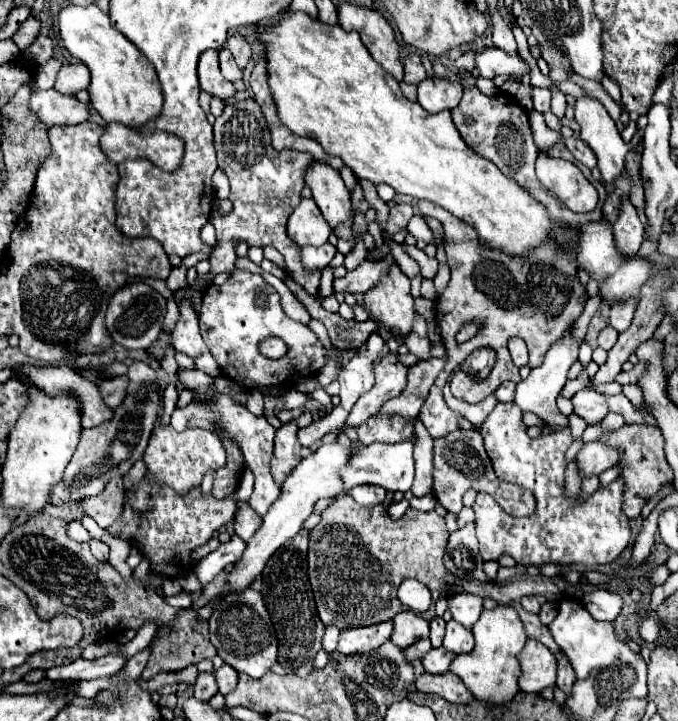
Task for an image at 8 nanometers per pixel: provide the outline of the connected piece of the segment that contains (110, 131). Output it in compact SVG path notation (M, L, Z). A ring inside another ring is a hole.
M105 124L99 140L103 154L119 164L129 158L149 158L159 168L171 172L183 158L183 142L169 132L153 132L149 136L135 132L123 124Z

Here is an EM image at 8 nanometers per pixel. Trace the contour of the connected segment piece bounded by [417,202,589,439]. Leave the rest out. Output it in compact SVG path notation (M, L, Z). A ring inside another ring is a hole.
M419 202L419 212L425 216L433 216L443 224L443 246L447 252L447 264L451 268L451 280L441 298L435 302L437 322L441 328L443 344L449 352L449 360L443 371L439 373L430 388L429 396L421 408L419 418L427 426L431 437L441 438L448 433L459 429L460 415L454 413L446 404L443 388L448 382L451 372L459 368L459 364L475 350L483 346L491 346L497 352L495 368L491 370L487 380L473 379L467 373L458 370L453 375L450 388L453 396L469 403L477 403L497 390L501 382L517 382L517 366L513 364L507 340L517 336L527 342L529 348L529 366L541 366L547 350L573 326L573 322L583 312L583 300L587 300L585 286L579 284L577 278L577 264L573 264L573 256L561 252L553 242L529 252L525 256L507 256L501 250L481 248L475 230L459 220L457 216L449 214L447 210L431 204ZM441 302L441 312L439 312ZM477 322L479 332L463 342L457 344L457 332L467 324ZM476 381L481 381L476 384Z

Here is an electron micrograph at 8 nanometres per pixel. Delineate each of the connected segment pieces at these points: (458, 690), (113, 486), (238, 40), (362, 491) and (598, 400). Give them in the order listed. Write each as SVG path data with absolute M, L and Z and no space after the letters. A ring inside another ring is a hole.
M421 674L417 678L417 690L423 694L437 694L443 696L451 704L469 704L473 700L473 694L463 686L463 682L453 674Z
M121 478L109 480L109 484L105 484L101 494L77 500L77 506L81 506L85 514L91 516L101 528L107 528L119 518L123 506L123 480ZM117 498L121 498L121 502L117 502Z
M235 34L227 40L227 48L231 50L233 58L237 60L237 64L241 68L245 68L249 64L249 58L251 58L251 46L247 44L247 40L241 36L241 34Z
M361 484L357 488L351 488L349 496L353 496L359 504L369 506L369 504L377 504L385 500L385 488L377 488L373 484Z
M589 388L579 390L571 398L571 402L575 406L575 414L581 416L587 424L597 424L609 414L609 406L607 406L605 396L595 390L589 390Z

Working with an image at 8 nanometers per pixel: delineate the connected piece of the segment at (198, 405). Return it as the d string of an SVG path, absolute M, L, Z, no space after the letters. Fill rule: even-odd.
M217 394L217 398L207 400L207 402L197 402L193 400L191 404L187 404L185 408L175 408L173 416L171 416L171 426L175 430L185 430L185 428L205 428L209 432L215 432L223 438L229 438L233 442L239 444L243 456L245 456L245 464L251 468L251 472L255 474L255 490L251 494L249 506L259 514L265 516L267 508L277 500L277 496L281 494L281 486L273 480L271 474L271 458L273 458L273 438L275 438L275 428L267 422L265 416L255 416L249 412L247 406L235 402L231 396L227 394Z

